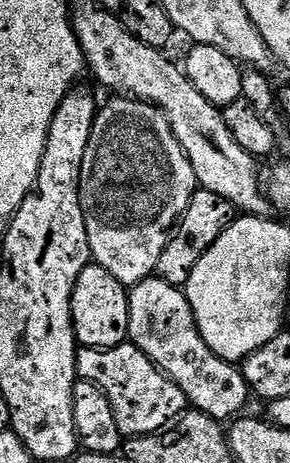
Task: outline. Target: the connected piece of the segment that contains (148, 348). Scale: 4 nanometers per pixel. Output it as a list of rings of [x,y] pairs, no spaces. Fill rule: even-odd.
[[[151,278],[133,285],[129,294],[129,343],[135,344],[164,375],[172,378],[172,382],[184,390],[187,401],[197,411],[219,422],[237,417],[246,399],[251,399],[251,390],[242,377],[241,367],[220,359],[206,345],[196,326],[196,318],[185,291],[163,280]]]

